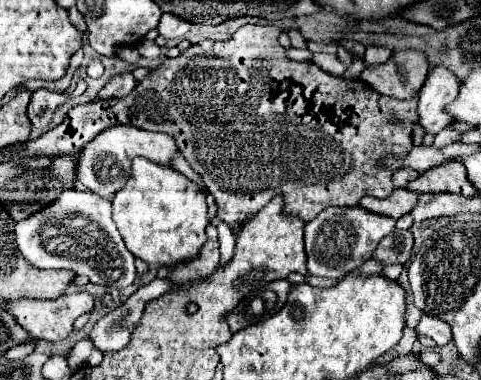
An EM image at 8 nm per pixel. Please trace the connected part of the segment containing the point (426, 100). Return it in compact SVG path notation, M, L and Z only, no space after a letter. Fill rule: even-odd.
M433 67L419 91L419 125L425 129L425 135L437 135L453 121L445 107L455 101L457 93L459 81L455 75L449 69Z

